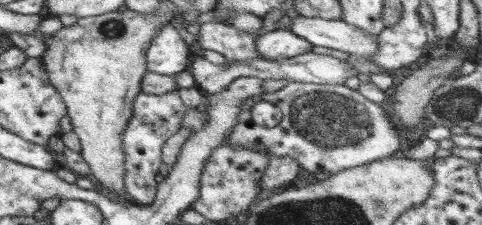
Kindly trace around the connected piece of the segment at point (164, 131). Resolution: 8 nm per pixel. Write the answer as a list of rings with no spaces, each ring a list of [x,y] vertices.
[[[178,89],[164,95],[146,95],[139,93],[133,99],[132,111],[125,130],[121,132],[121,149],[123,149],[122,181],[132,203],[149,205],[155,200],[158,183],[155,176],[162,163],[162,146],[173,134],[182,127],[182,121],[190,111],[183,104]]]

